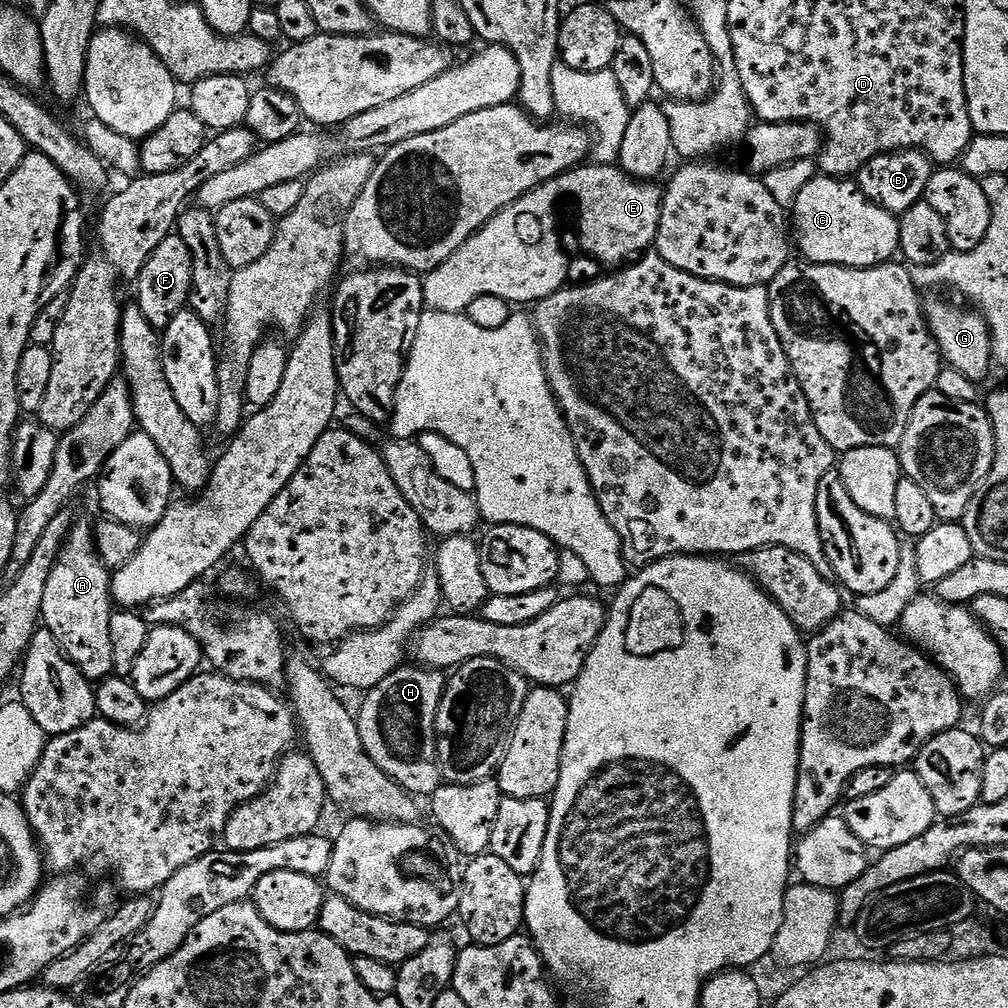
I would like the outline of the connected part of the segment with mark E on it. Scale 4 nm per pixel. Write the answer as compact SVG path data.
M592 162L570 172L563 172L561 176L548 180L541 188L528 192L521 200L514 201L510 207L503 208L466 243L458 246L458 250L454 250L454 254L450 254L450 258L446 258L442 266L427 273L423 277L425 305L433 312L464 314L467 313L470 302L474 302L474 298L482 298L482 294L494 294L513 306L535 306L541 300L550 298L550 294L559 292L569 283L568 260L560 249L560 236L556 233L556 203L563 196L573 196L580 207L580 244L594 259L601 260L604 264L616 264L619 260L627 261L651 249L656 242L662 199L661 189L656 189L656 186L652 182L633 180L619 166L610 164Z

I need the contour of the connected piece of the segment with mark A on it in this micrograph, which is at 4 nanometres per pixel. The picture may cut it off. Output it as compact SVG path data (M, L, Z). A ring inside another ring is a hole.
M77 523L68 533L64 541L64 551L60 553L54 570L50 570L50 578L46 578L46 594L42 594L43 627L49 628L58 642L58 646L68 657L69 662L78 666L78 670L86 679L101 682L114 673L114 650L110 643L110 618L114 611L112 599L112 578L109 569L96 555L96 537L93 529Z

